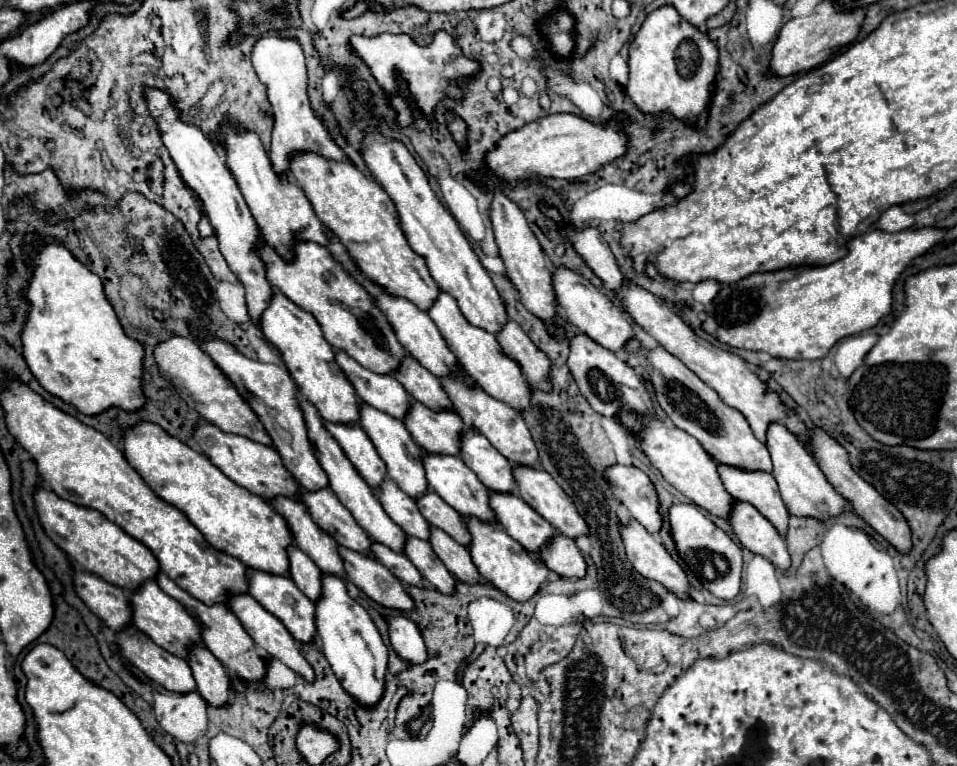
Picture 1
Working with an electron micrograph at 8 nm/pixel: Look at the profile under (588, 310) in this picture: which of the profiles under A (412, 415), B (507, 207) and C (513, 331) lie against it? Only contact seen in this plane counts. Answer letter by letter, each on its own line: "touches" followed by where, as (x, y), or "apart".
A: apart
B: touches (553, 289)
C: apart

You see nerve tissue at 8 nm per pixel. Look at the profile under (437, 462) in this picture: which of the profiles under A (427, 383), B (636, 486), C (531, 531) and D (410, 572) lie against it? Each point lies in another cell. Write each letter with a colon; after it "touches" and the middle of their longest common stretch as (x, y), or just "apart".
A: apart
B: apart
C: touches (489, 505)
D: apart

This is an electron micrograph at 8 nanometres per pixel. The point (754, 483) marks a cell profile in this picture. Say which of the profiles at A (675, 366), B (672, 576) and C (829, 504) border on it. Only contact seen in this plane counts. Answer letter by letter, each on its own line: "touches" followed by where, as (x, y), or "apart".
A: touches (743, 468)
B: apart
C: touches (779, 493)

